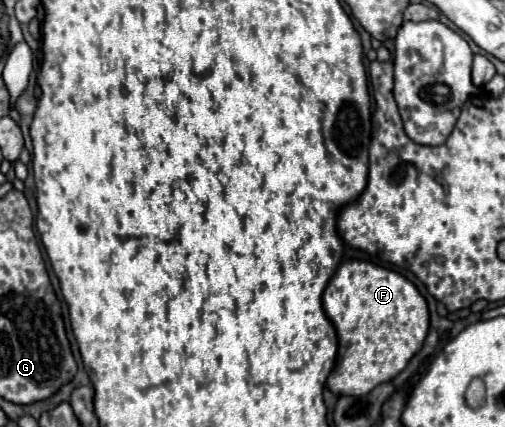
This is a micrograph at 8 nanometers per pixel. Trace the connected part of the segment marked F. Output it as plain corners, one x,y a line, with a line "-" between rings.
344,261
330,279
322,301
328,319
336,327
342,351
326,383
336,395
360,397
376,385
392,381
422,349
428,335
428,305
414,283
370,261

